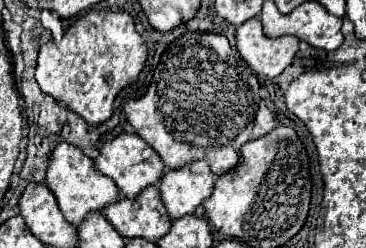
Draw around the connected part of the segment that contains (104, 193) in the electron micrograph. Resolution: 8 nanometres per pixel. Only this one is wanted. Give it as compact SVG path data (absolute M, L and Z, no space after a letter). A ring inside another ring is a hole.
M60 143L48 161L48 171L46 171L46 185L48 189L56 195L58 205L62 215L72 223L80 225L88 213L92 211L102 211L104 207L112 205L118 201L118 187L114 181L94 169L94 163L74 145L70 143Z

